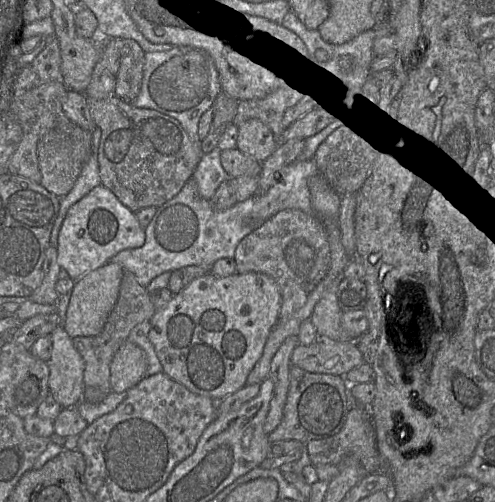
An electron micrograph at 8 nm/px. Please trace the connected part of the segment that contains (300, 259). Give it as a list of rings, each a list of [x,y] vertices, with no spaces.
[[[299,209],[282,210],[263,222],[239,242],[235,250],[234,260],[238,273],[264,273],[276,281],[282,296],[279,321],[287,320],[304,306],[310,293],[326,276],[330,268],[330,245],[325,225],[315,213],[305,213]]]

